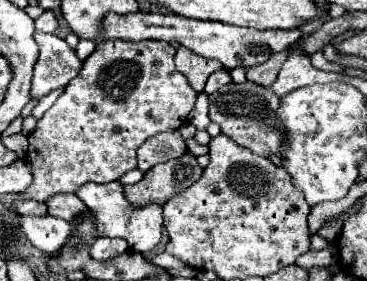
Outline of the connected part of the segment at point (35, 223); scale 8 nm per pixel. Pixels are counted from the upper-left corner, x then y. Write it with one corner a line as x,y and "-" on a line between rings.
20,216
20,224
24,226
24,234
28,240
46,254
58,254
62,246
76,234
76,226
52,216

